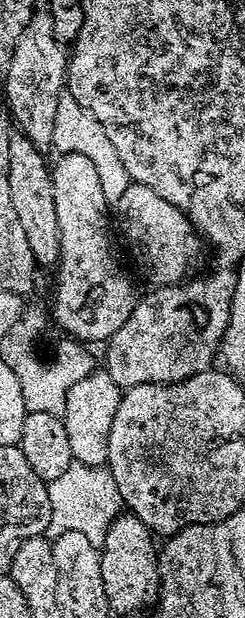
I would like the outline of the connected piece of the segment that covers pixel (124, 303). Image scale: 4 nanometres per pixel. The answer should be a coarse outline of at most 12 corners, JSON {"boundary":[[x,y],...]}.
{"boundary":[[92,155],[50,166],[60,260],[50,314],[107,343],[137,295],[112,251]]}

